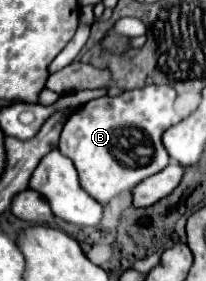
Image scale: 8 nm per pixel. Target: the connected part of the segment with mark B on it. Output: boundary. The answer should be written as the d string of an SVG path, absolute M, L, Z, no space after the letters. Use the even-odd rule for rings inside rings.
M145 86L113 98L95 98L69 116L61 132L59 152L73 160L79 172L79 182L89 196L107 204L119 192L131 190L141 180L161 172L169 164L161 134L181 120L173 108L175 98L177 92L171 86ZM115 154L123 154L123 158L119 160Z

